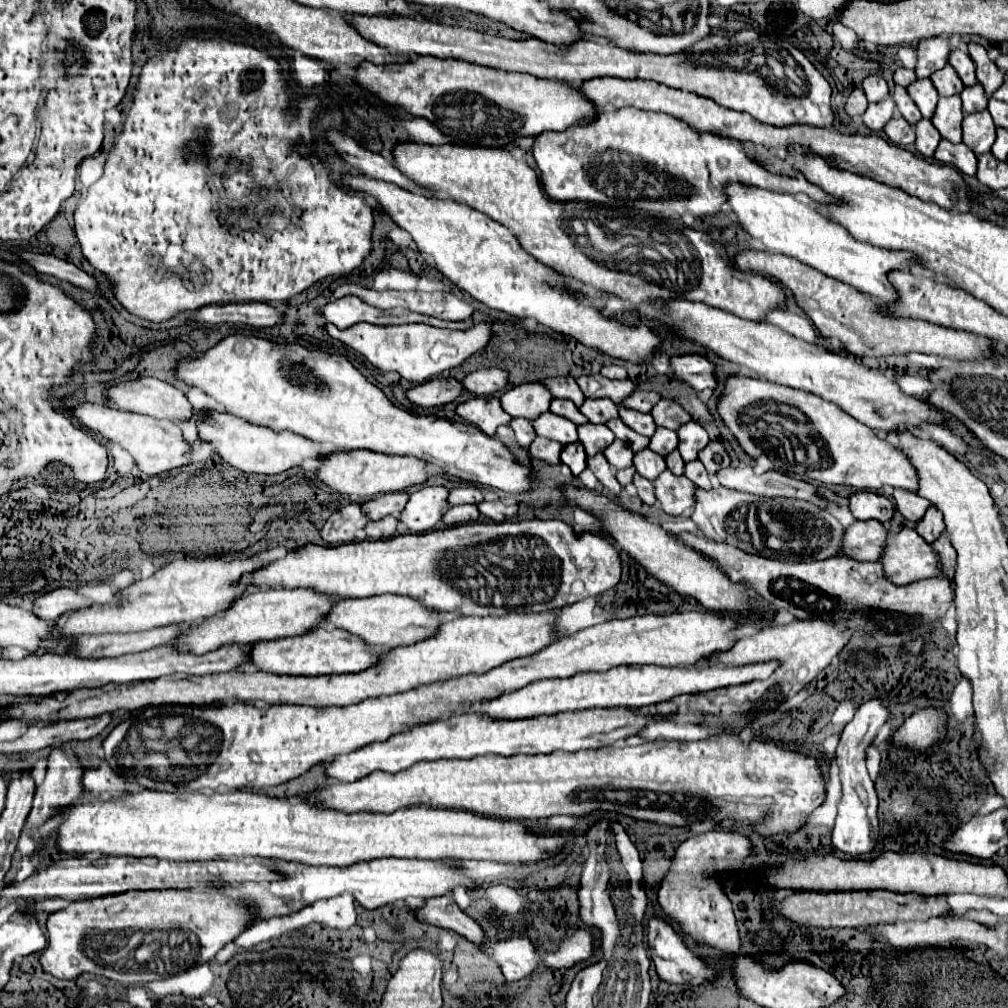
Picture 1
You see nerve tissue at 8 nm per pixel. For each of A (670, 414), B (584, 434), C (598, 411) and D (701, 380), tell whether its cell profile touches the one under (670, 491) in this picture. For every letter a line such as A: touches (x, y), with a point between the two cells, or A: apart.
A: apart
B: apart
C: apart
D: apart

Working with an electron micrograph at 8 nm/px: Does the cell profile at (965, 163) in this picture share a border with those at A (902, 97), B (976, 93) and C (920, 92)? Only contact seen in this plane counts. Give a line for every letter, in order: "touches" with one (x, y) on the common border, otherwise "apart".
A: apart
B: apart
C: apart

